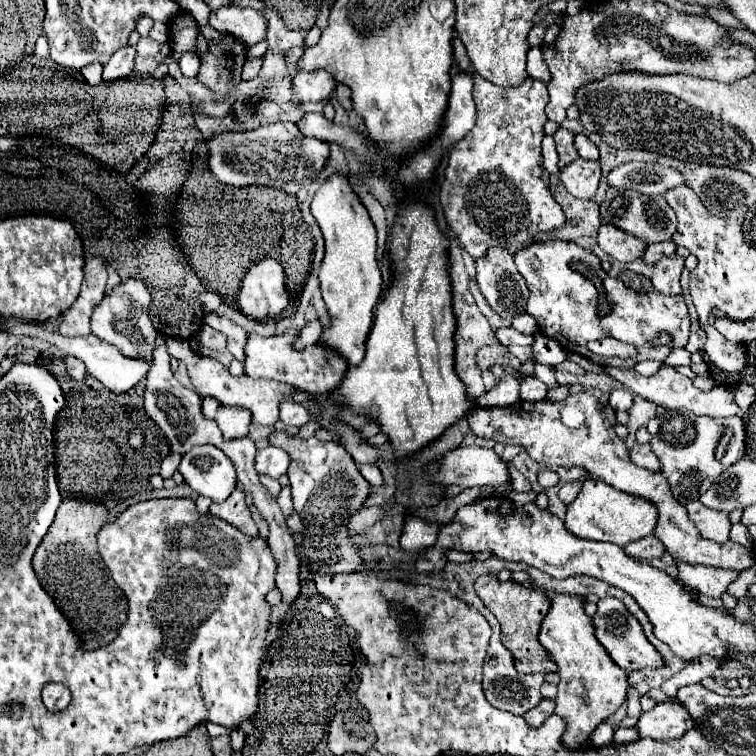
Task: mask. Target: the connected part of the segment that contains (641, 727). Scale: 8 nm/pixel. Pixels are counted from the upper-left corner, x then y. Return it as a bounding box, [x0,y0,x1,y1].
[637,702,693,740]

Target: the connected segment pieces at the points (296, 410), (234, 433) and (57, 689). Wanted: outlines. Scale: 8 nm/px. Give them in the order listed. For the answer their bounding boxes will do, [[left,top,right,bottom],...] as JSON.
[[279,400,309,426],[201,398,251,440],[43,684,71,712]]

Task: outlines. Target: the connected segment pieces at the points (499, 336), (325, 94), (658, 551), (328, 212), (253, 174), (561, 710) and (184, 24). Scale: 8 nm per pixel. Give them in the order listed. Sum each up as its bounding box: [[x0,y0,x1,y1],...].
[[493,326,525,346],[291,70,335,104],[625,536,665,560],[311,172,383,366],[207,122,329,194],[539,590,627,748],[171,16,197,60]]

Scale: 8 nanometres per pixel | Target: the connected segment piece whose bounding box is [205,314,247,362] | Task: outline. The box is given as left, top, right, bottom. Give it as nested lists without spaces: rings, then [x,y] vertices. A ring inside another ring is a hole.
[[[209,314],[209,316],[205,318],[205,322],[207,322],[211,328],[215,328],[215,330],[219,330],[219,332],[223,332],[223,334],[227,336],[227,350],[229,350],[239,362],[243,362],[243,360],[245,360],[247,332],[245,332],[241,326],[237,326],[235,322],[231,322],[229,318],[219,318],[219,316],[215,316],[215,314]]]

